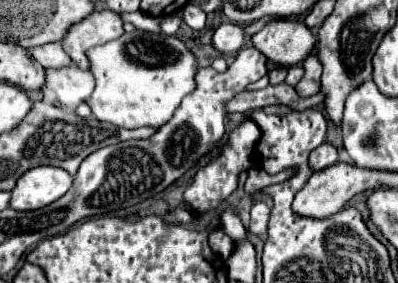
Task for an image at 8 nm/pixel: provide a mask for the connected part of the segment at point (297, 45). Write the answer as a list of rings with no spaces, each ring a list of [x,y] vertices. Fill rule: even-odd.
[[[271,20],[251,36],[251,42],[273,64],[295,66],[311,54],[315,36],[301,22]]]

